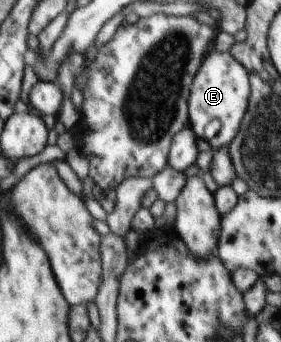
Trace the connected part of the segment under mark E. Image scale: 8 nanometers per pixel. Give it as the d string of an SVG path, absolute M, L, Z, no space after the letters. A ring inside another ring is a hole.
M212 46L204 57L190 87L188 116L191 129L199 139L208 141L214 151L221 147L229 147L247 113L250 93L249 74L243 64L240 64L229 50L219 51ZM215 119L221 121L221 129L217 131L214 138L207 139L205 127Z

